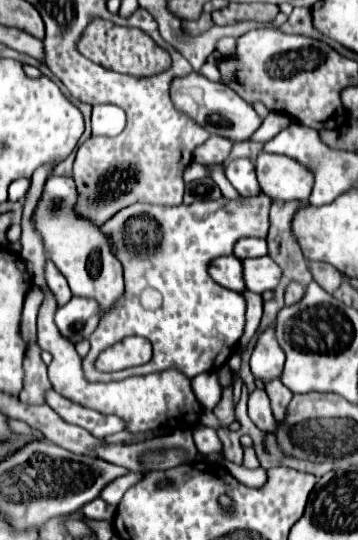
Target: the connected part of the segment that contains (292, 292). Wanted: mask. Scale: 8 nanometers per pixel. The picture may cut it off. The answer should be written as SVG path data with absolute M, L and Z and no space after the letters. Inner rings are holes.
M292 282L292 284L288 284L288 286L286 286L286 292L284 292L286 306L290 306L290 304L296 304L296 302L298 302L302 296L304 296L304 286L302 286L302 284L296 284L296 282Z

